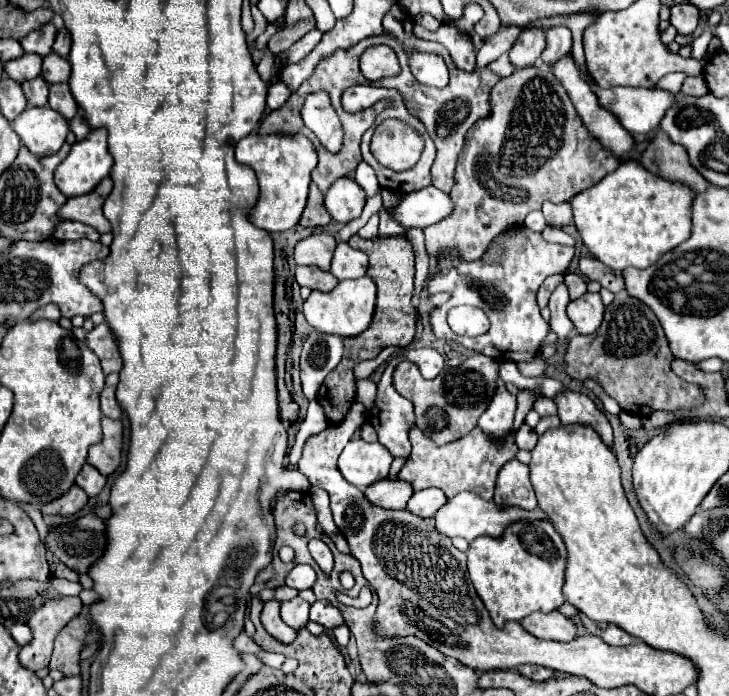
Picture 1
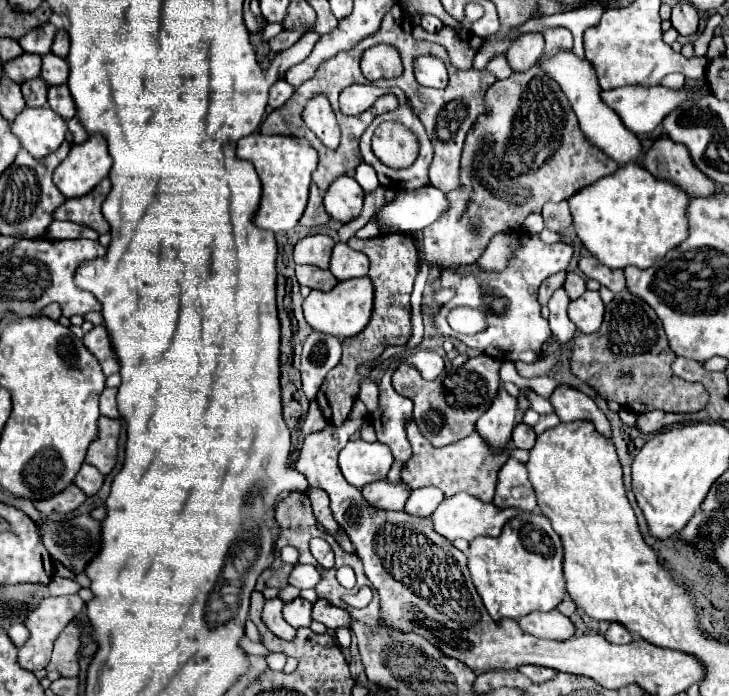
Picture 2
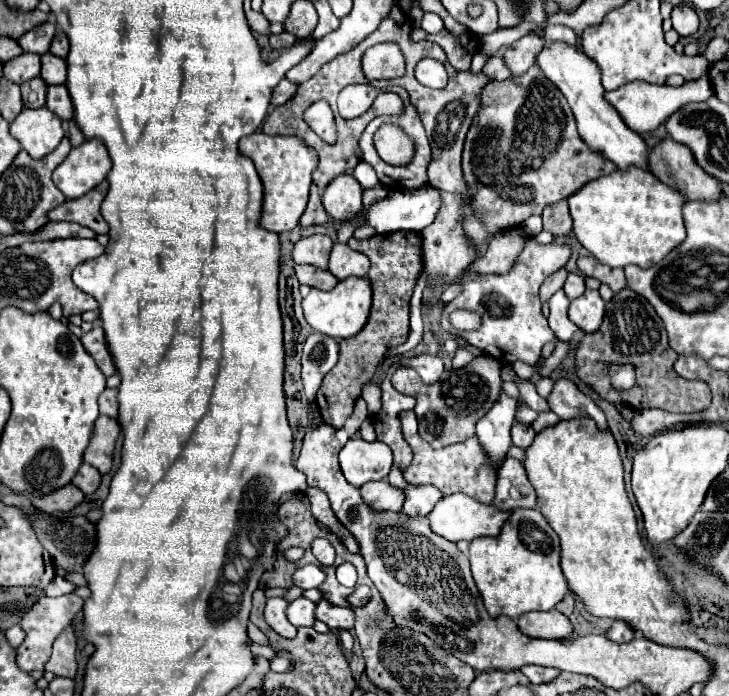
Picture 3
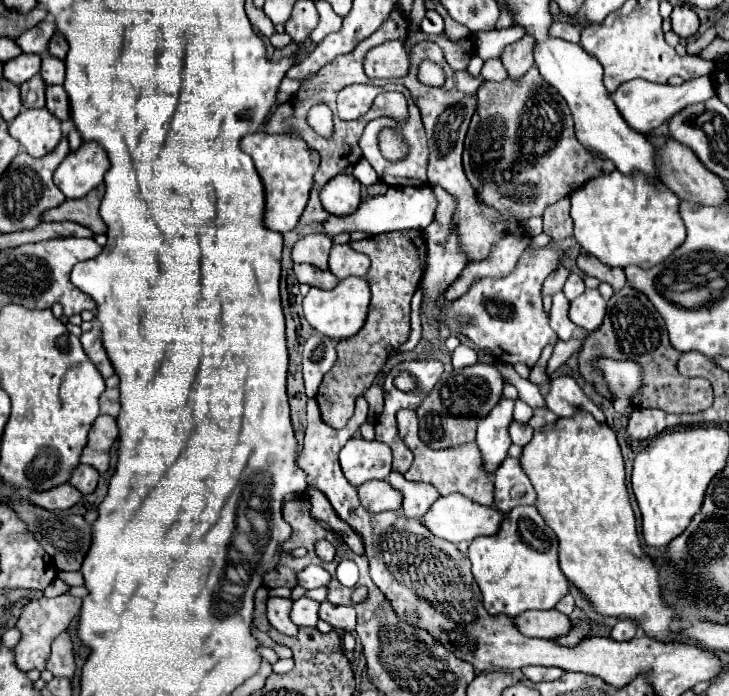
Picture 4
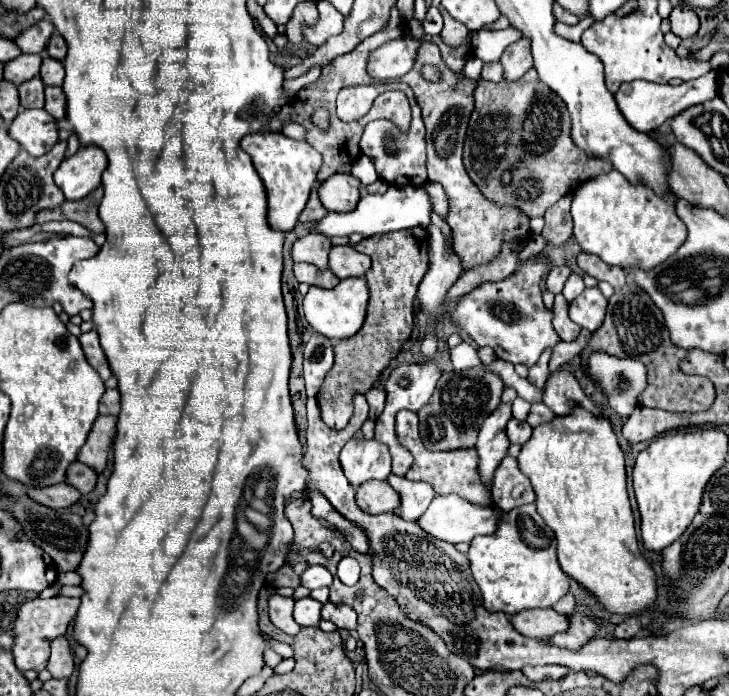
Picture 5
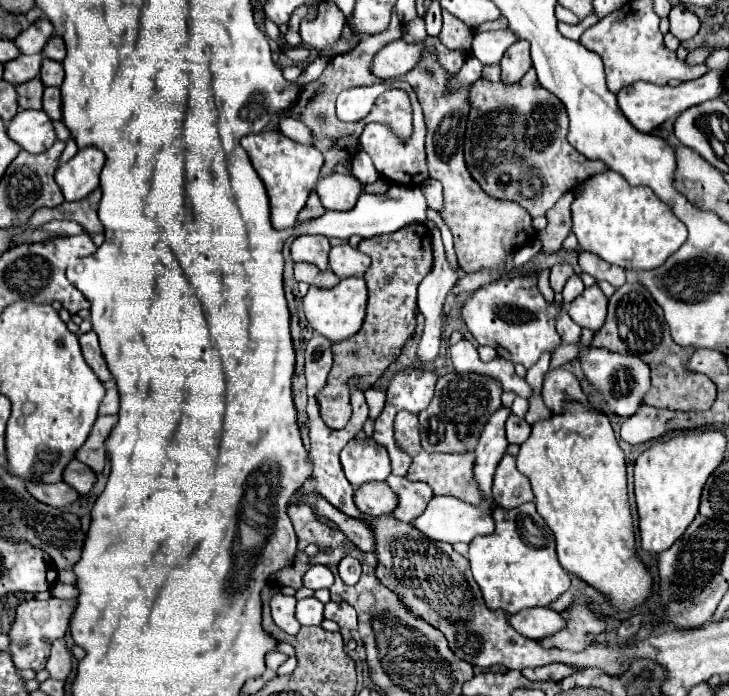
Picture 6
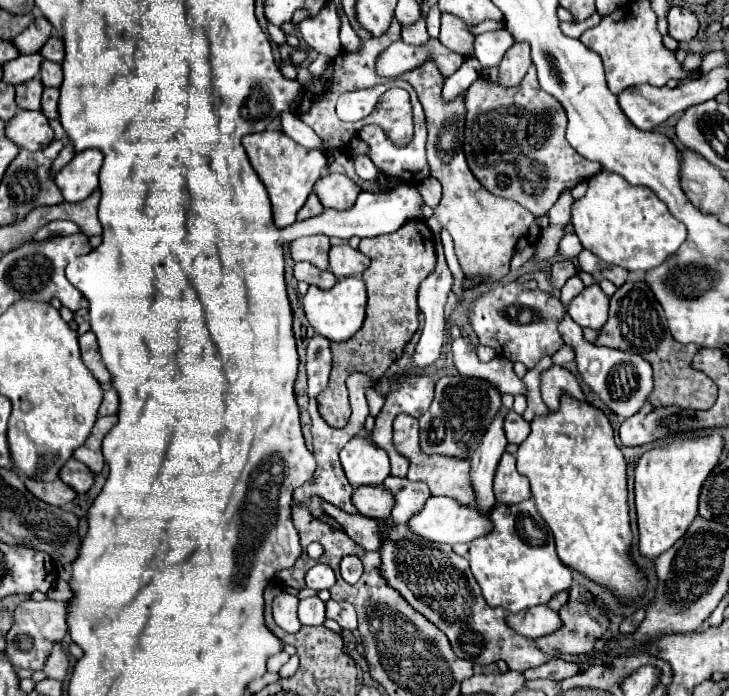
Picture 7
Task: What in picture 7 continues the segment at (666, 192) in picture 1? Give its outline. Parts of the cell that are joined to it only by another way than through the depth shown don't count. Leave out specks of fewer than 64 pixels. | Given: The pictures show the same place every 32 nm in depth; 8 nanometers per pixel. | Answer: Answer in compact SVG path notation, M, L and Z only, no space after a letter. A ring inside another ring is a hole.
M598 172L588 178L588 192L572 206L572 226L586 250L630 272L648 272L660 266L686 240L684 224L668 212L650 188L632 186L612 172Z

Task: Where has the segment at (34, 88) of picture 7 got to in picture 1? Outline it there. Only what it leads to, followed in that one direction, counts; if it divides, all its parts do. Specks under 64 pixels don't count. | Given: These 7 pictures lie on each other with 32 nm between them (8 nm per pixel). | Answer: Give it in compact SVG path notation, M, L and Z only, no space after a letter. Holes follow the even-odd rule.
M40 76L22 84L24 96L30 106L46 106L48 104L48 88L50 88L50 84Z

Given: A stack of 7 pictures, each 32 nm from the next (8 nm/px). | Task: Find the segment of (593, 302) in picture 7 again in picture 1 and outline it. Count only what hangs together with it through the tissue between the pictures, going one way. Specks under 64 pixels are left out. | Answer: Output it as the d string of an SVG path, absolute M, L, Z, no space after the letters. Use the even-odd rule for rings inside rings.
M586 292L582 298L568 304L568 318L580 334L594 334L602 324L602 316L604 304L596 292Z

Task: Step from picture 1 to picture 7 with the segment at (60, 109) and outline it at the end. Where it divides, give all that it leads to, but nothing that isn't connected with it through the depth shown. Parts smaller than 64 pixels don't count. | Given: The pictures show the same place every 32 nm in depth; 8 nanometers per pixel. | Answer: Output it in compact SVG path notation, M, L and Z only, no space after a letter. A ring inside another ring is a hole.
M44 88L44 94L42 94L42 114L52 120L52 118L58 118L58 112L56 112L56 104L58 104L58 88Z

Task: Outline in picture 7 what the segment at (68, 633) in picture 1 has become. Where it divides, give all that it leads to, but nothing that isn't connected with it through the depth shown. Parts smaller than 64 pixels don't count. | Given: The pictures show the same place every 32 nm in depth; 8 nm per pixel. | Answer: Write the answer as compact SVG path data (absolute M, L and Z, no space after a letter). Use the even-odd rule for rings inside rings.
M56 644L42 672L46 674L46 678L52 678L52 680L64 680L64 676L66 676L66 672L68 672L68 666L70 666L68 660L70 660L70 658L68 658L68 652L62 650L60 644Z

